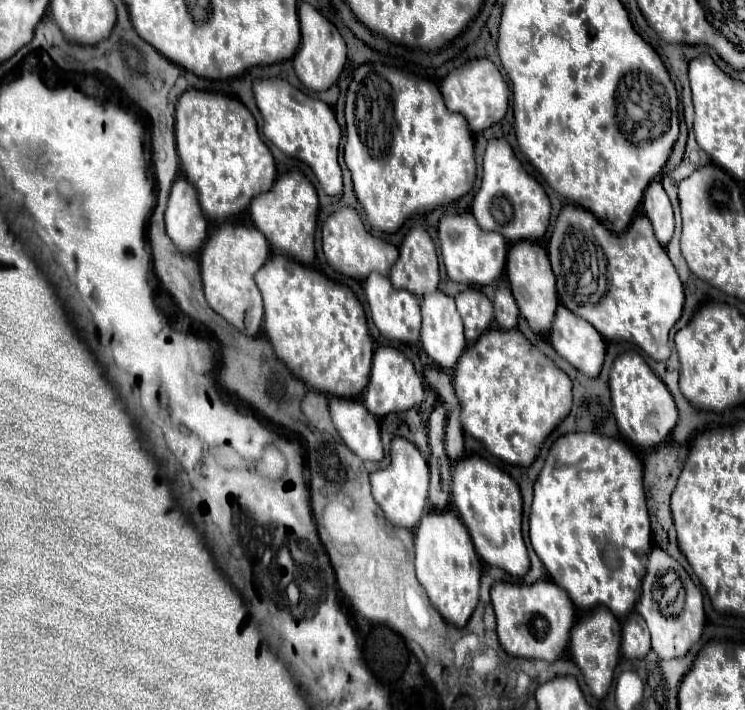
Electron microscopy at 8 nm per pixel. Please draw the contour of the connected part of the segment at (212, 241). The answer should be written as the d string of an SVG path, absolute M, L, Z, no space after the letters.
M228 220L206 242L200 252L200 270L206 302L226 322L234 324L246 336L256 336L262 328L262 296L254 282L254 274L270 256L270 246L262 232L252 224Z

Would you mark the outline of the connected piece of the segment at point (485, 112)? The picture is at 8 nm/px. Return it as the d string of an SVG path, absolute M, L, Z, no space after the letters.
M476 58L468 64L450 72L440 88L444 102L450 112L458 112L468 120L468 126L474 134L490 128L492 124L500 122L508 108L508 86L498 68L488 58Z

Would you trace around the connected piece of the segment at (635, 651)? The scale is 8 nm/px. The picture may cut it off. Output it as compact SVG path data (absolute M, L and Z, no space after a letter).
M632 612L622 626L622 654L628 660L644 658L650 652L650 632L644 618Z

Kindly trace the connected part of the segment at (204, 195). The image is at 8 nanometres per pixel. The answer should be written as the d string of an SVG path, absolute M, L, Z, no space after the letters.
M186 90L176 104L176 152L186 180L196 188L202 212L208 220L226 220L246 210L254 196L270 190L276 178L272 152L260 140L254 116L242 102L222 94L202 90Z

